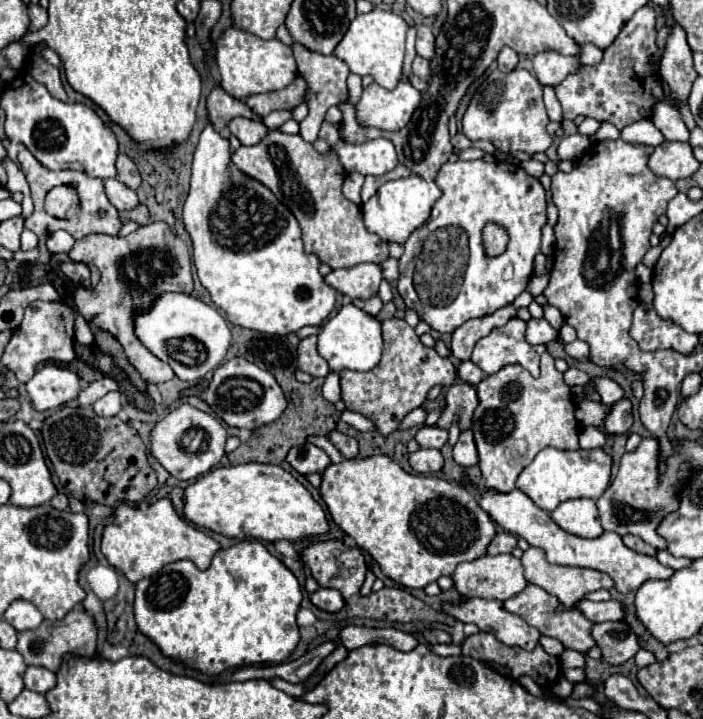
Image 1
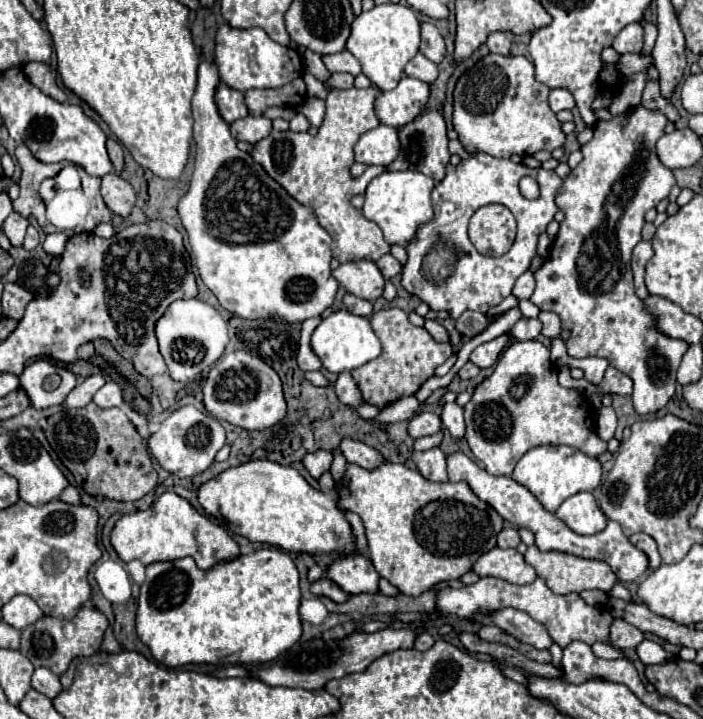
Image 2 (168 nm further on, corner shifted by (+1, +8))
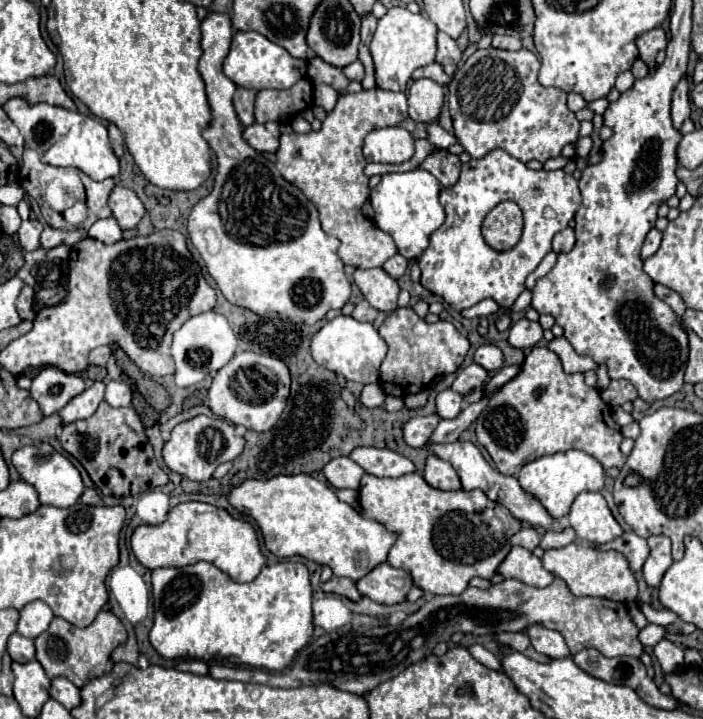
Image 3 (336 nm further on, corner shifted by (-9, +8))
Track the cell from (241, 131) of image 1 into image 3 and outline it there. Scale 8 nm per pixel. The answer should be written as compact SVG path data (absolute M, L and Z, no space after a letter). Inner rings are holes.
M276 122L252 124L244 128L244 140L258 152L276 152L278 138L280 138L280 128Z

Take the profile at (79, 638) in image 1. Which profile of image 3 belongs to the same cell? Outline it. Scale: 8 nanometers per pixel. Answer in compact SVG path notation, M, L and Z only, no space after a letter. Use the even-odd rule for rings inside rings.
M102 610L96 620L86 628L76 628L64 618L54 618L44 634L36 640L36 660L46 670L48 678L64 676L78 688L84 688L92 678L104 676L108 660L114 648L120 646L120 620L110 612Z

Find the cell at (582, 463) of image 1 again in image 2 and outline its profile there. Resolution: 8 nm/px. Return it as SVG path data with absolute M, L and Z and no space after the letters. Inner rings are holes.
M536 446L518 460L512 478L526 486L548 512L556 512L566 498L582 490L592 492L598 488L602 478L602 464L598 458L588 456L572 446Z

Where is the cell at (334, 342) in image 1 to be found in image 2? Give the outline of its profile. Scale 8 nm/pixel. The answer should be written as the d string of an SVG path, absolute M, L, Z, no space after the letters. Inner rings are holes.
M346 308L332 312L328 318L324 318L318 324L318 328L312 334L312 350L322 360L322 366L334 374L360 368L366 362L378 358L382 352L380 340L376 338L372 326L370 326L370 320L364 316L356 316L356 314L348 312Z

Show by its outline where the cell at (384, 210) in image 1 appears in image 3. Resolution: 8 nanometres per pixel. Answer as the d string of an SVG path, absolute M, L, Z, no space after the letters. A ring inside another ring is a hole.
M422 168L402 174L386 174L370 194L376 226L392 236L398 254L402 254L406 260L420 258L420 254L428 248L432 232L444 224L444 208L438 202L438 194L440 182Z

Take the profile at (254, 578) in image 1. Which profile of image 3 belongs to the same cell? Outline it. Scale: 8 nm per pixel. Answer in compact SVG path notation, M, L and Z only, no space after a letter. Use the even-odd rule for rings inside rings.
M196 562L184 568L158 568L152 572L152 588L154 626L150 630L150 642L160 656L170 660L196 658L204 662L216 662L234 658L252 668L280 672L310 642L314 634L312 588L308 580L308 568L300 562L266 566L252 582L234 582L210 562Z

